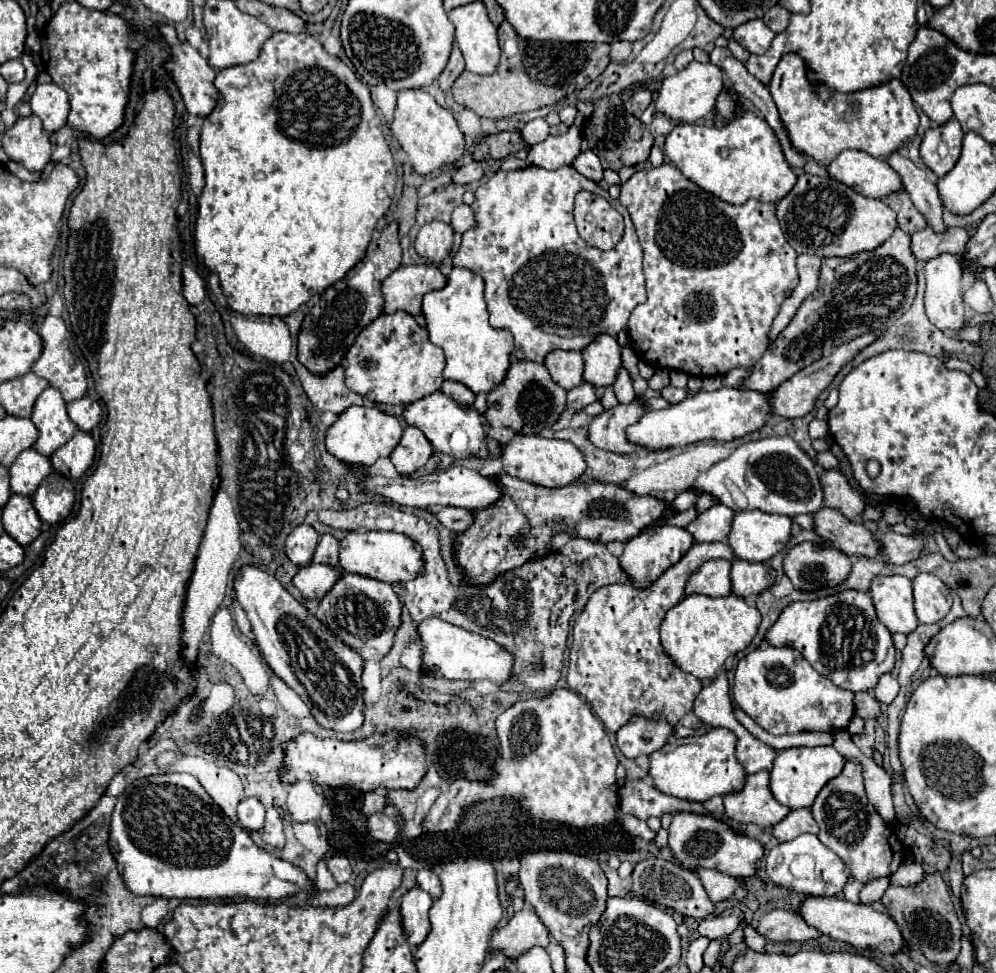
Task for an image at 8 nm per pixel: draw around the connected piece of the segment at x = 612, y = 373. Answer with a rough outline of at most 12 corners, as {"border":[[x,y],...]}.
{"border":[[614,336],[584,348],[584,380],[610,386],[622,366]]}

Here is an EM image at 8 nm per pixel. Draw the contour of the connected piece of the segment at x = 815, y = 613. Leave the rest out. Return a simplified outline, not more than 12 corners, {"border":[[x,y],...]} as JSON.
{"border":[[864,592],[792,602],[766,632],[838,688],[894,668]]}

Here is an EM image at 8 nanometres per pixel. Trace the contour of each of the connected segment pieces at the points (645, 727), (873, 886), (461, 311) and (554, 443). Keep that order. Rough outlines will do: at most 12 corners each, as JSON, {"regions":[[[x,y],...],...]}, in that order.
{"regions":[[[666,720],[634,722],[618,730],[626,758],[662,748],[674,726]],[[888,878],[868,882],[860,892],[860,902],[870,904],[882,898],[890,886]],[[454,268],[424,296],[446,380],[490,392],[514,340],[488,324],[484,280]],[[514,436],[506,474],[538,486],[576,482],[586,470],[572,442]]]}

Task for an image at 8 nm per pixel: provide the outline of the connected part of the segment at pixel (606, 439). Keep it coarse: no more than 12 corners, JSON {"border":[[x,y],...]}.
{"border":[[618,404],[590,422],[592,444],[616,454],[642,450],[626,438],[646,406]]}

